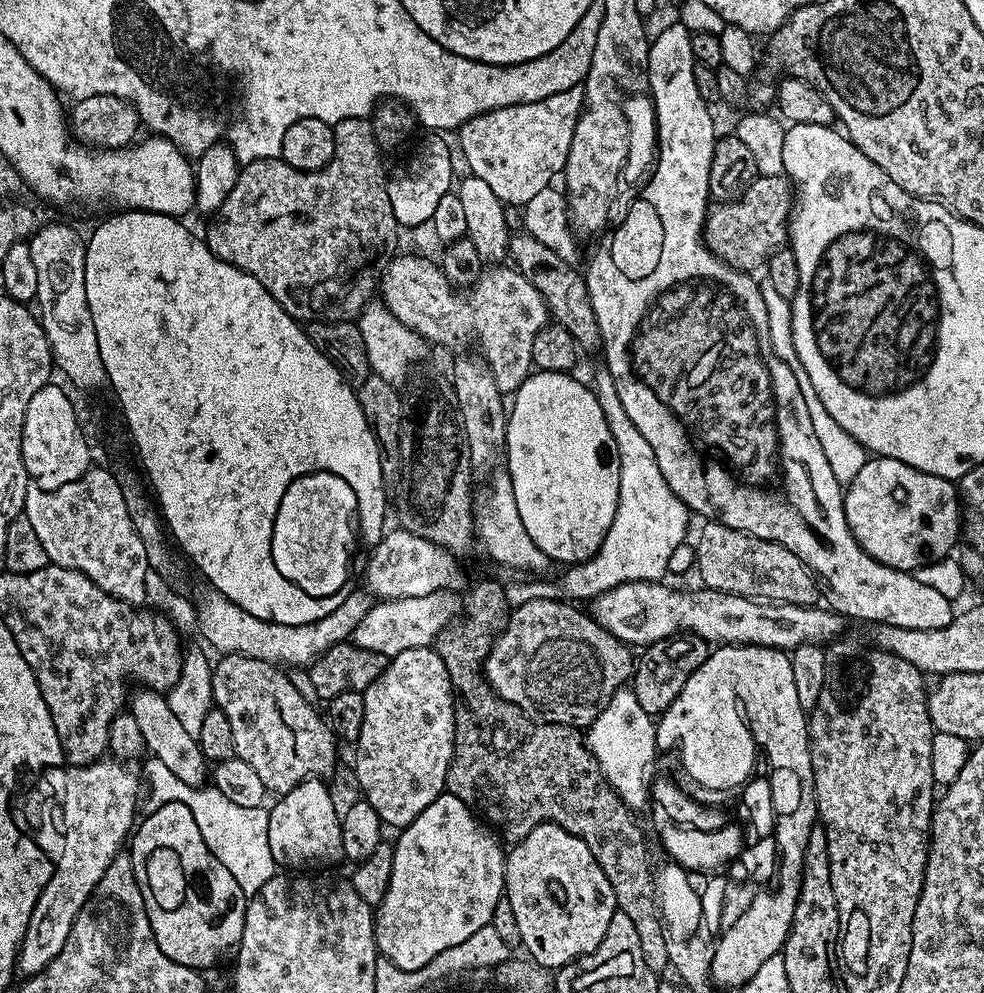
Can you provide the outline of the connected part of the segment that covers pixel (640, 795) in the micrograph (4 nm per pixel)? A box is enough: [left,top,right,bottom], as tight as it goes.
[586,687,658,810]

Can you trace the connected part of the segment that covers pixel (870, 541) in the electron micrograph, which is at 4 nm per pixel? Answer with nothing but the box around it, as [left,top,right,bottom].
[844,456,962,572]

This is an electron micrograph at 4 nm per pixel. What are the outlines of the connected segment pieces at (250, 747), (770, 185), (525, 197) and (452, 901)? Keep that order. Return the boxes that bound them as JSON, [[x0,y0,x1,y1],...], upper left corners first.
[[212,654,338,794],[704,175,794,273],[458,84,584,206],[373,792,506,972]]

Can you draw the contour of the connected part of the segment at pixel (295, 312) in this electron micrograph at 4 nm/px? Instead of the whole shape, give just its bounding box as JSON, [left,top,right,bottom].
[206,116,398,322]

